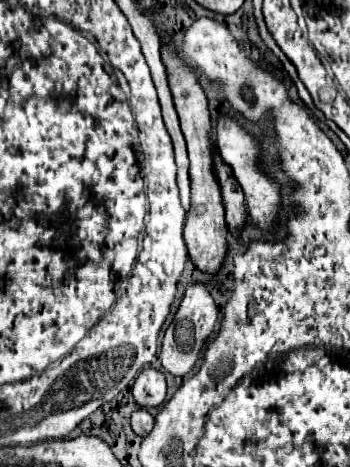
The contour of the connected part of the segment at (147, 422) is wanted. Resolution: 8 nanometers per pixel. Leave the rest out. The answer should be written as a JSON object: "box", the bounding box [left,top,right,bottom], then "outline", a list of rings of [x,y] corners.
{"box":[132,408,154,436],"outline":[[[138,408],[134,414],[132,414],[132,430],[138,434],[138,436],[148,436],[148,432],[154,428],[154,418],[144,410],[144,408]]]}

